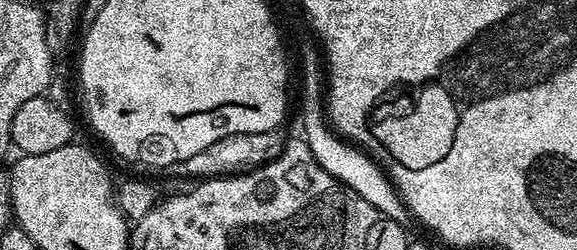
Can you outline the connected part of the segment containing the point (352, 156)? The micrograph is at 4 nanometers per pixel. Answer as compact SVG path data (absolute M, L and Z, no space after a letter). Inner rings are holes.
M318 50L317 52L309 51L305 55L303 95L301 97L302 138L308 145L308 148L311 149L315 161L318 161L320 167L325 169L327 173L330 173L336 180L347 185L348 188L355 189L357 194L371 204L378 214L381 214L384 218L391 219L397 224L407 225L411 219L411 212L381 165L364 150L339 136L327 124L325 116L325 77L320 57Z

